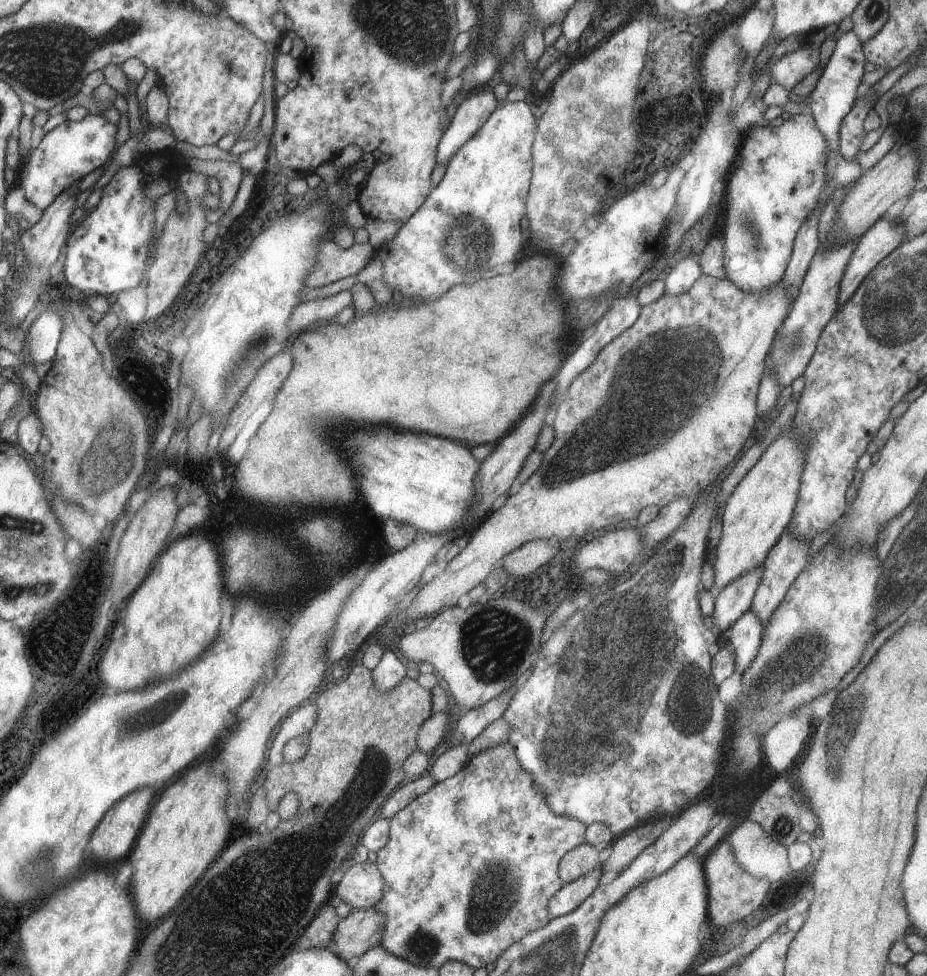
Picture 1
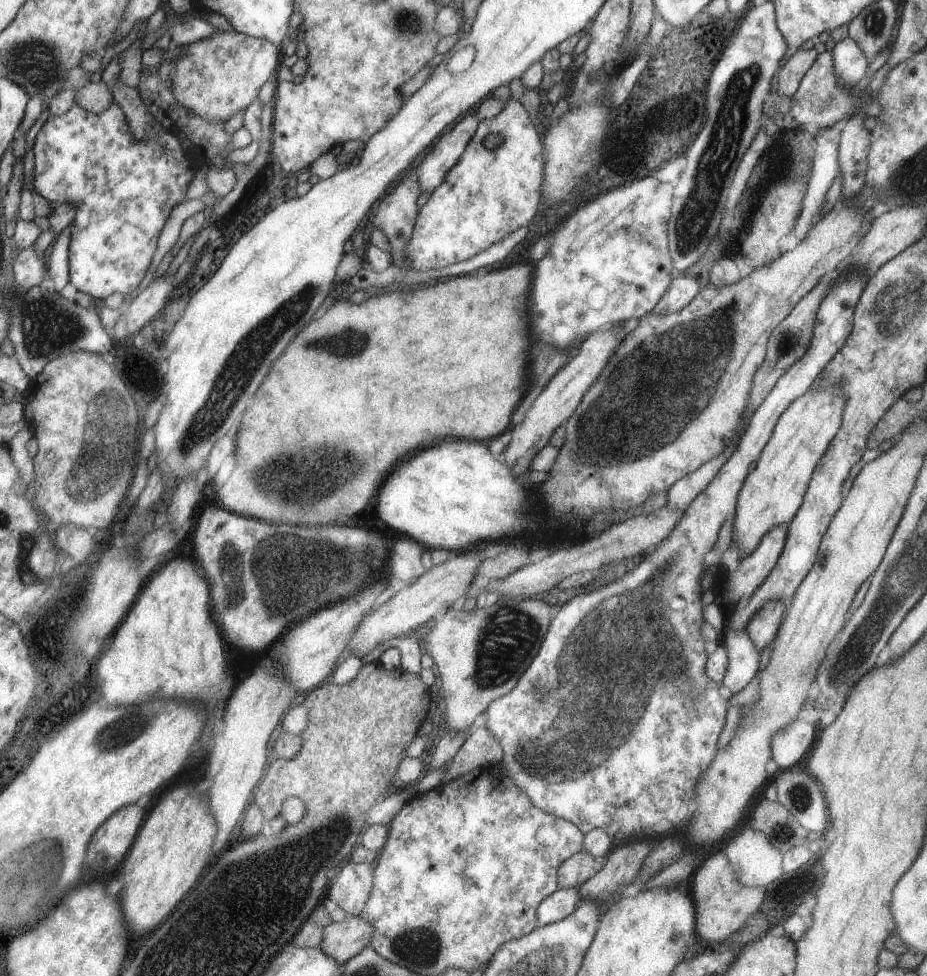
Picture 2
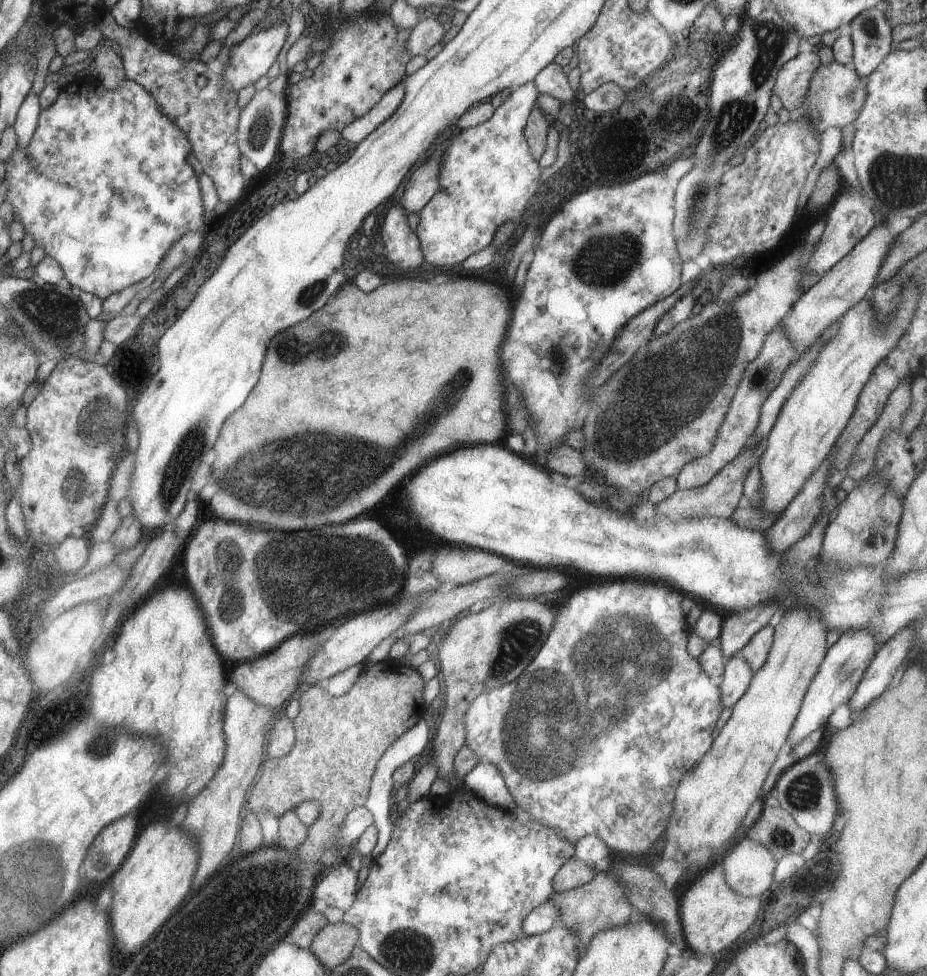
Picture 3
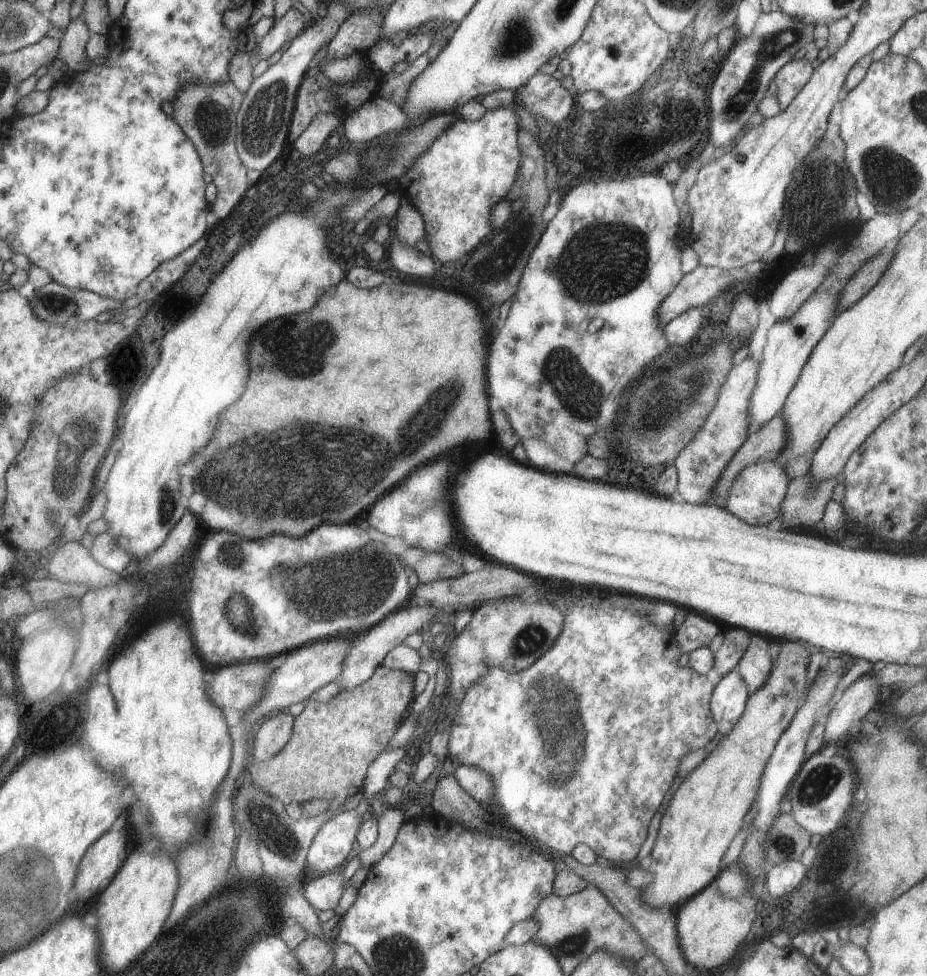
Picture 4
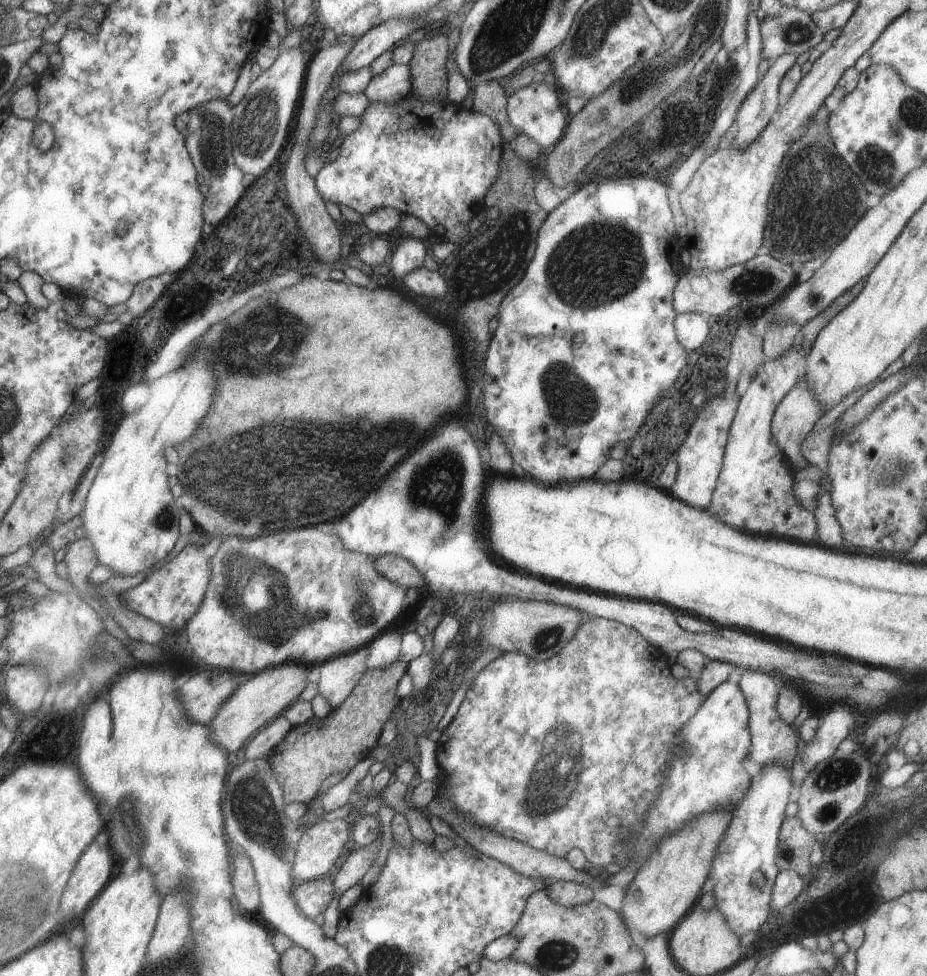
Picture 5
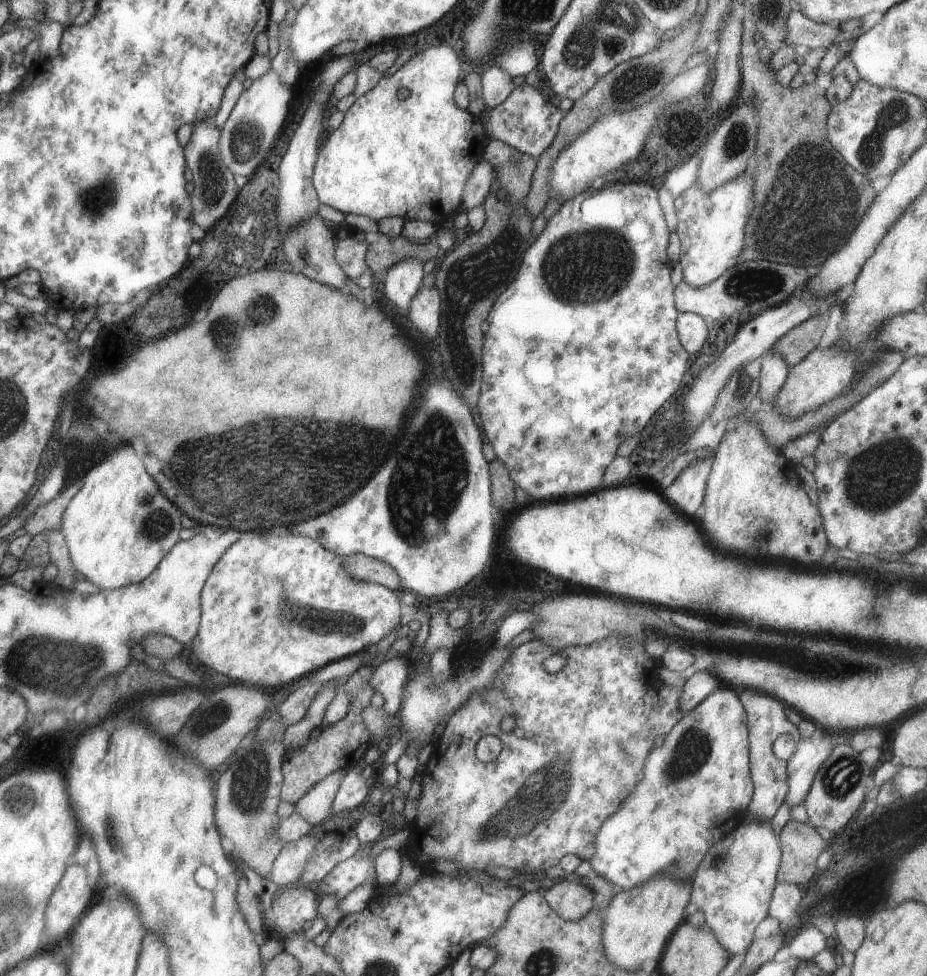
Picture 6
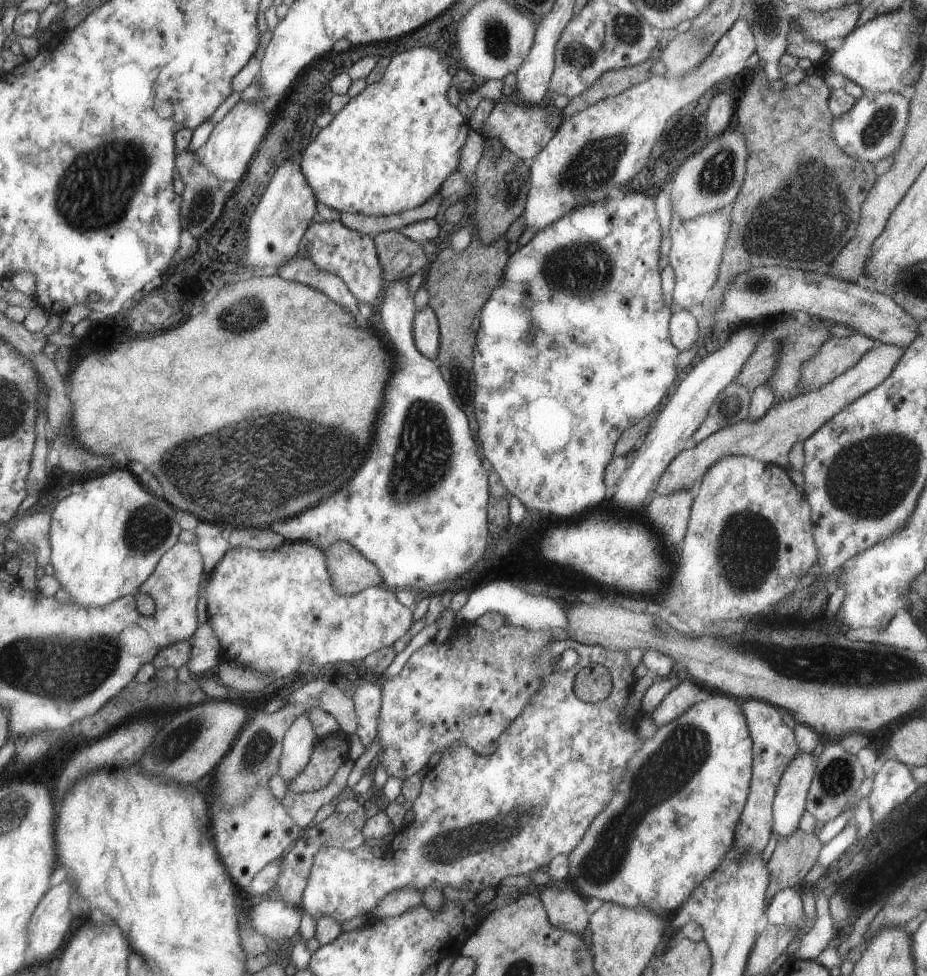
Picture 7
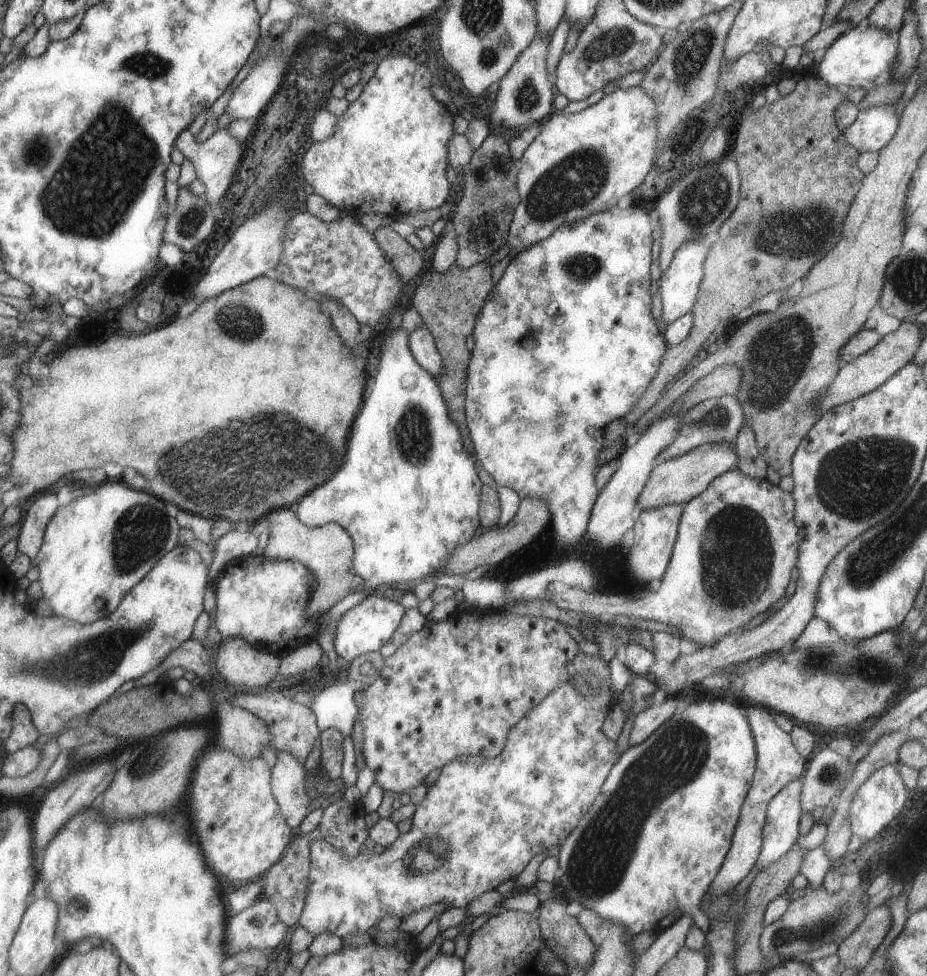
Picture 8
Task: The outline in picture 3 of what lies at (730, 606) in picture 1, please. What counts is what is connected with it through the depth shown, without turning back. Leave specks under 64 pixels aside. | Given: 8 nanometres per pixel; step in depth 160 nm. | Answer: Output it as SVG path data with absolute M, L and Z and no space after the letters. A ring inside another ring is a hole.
M831 452L825 462L815 470L815 474L805 482L803 489L794 497L787 509L776 518L772 526L764 530L774 553L782 555L810 530L819 517L823 490L827 483L827 472L831 465L830 457Z

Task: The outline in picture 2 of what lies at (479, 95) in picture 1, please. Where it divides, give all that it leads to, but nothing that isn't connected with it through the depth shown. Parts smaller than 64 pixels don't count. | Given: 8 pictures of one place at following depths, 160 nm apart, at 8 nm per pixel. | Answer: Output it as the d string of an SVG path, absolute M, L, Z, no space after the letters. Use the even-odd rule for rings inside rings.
M474 114L464 115L452 130L448 130L428 151L418 166L419 183L425 191L434 192L445 180L447 172L457 164L481 120Z

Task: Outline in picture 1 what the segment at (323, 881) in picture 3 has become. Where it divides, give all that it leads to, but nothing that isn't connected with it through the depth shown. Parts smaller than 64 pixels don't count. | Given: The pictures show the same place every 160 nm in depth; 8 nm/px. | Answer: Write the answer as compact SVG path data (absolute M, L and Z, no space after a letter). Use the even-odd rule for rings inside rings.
M376 863L356 864L337 879L336 897L356 910L374 907L384 897L386 882Z

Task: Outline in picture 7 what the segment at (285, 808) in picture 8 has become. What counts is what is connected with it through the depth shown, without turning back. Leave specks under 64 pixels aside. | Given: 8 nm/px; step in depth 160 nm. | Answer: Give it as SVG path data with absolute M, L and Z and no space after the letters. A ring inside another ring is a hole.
M308 713L298 716L288 727L282 739L283 751L277 772L286 784L306 768L318 736L318 730L312 724ZM348 759L346 764L342 766L332 777L330 784L327 787L317 791L310 791L308 793L295 793L289 789L283 799L283 805L288 810L288 814L298 823L300 828L306 830L314 824L314 816L322 806L328 804L336 798L339 794L342 794L344 788L346 788L346 780L354 768L355 761Z

